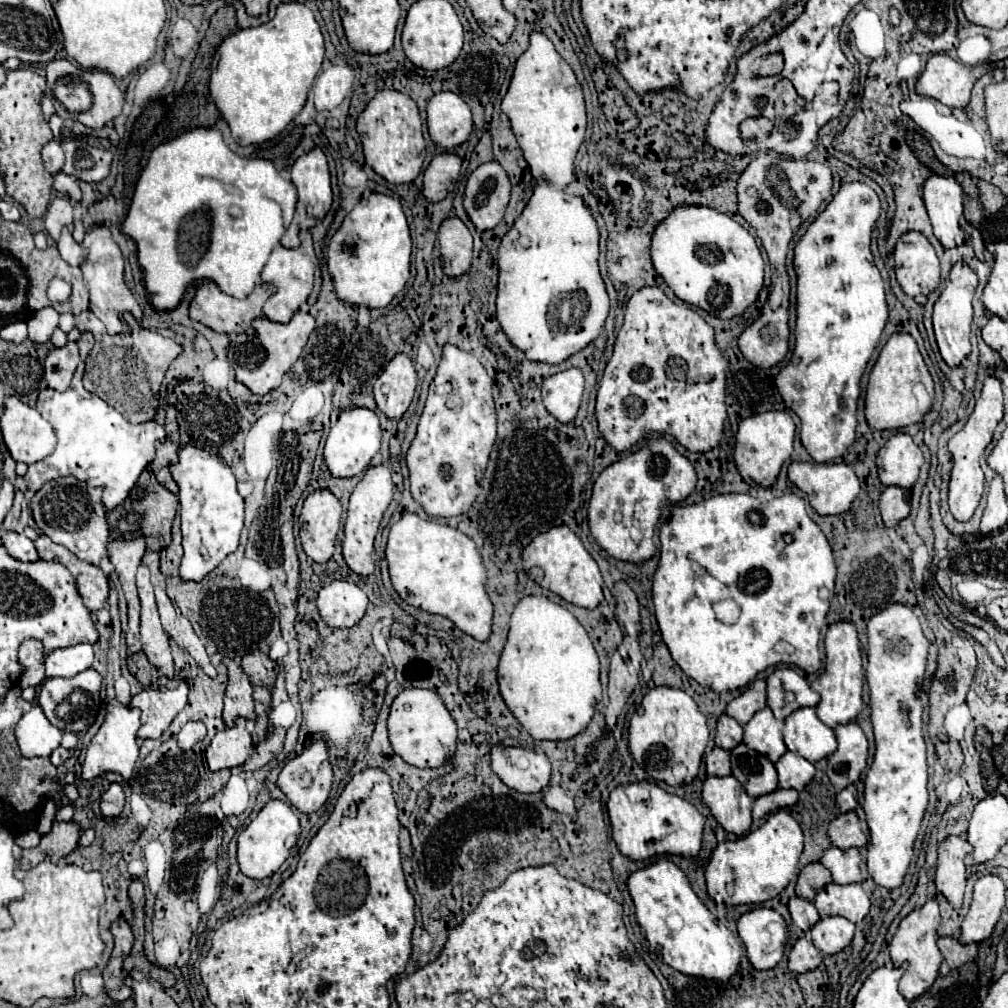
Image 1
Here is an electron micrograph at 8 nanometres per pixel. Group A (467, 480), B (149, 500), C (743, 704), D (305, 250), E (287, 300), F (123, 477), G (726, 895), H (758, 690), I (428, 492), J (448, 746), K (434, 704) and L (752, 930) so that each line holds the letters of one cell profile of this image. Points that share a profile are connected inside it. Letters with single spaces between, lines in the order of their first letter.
A I
B
C H
D E
F
G
J K
L

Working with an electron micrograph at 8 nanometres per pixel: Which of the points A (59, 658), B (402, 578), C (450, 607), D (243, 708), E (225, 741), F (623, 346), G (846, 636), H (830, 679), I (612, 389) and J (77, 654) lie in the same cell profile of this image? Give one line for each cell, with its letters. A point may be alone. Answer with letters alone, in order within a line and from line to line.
A J
B C
D
E
F I
G H

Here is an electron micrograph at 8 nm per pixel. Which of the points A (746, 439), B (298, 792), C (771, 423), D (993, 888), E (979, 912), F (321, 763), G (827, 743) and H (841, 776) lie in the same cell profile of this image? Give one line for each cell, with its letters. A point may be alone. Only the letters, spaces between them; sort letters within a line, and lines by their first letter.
A C
B F
D E
G
H

